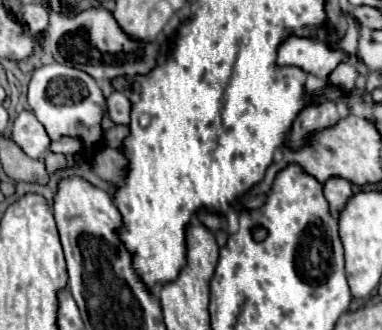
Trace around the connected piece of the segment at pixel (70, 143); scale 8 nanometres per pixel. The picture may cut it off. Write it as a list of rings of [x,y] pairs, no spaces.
[[[62,137],[62,139],[54,141],[50,145],[50,149],[54,153],[62,153],[62,155],[66,155],[66,153],[78,153],[78,151],[82,151],[82,141],[76,139],[76,137]]]

